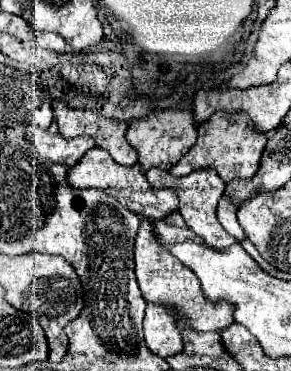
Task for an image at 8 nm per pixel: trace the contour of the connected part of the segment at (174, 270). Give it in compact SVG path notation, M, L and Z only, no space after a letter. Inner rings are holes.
M142 219L140 223L140 231L134 243L134 263L136 263L136 279L142 291L142 297L146 299L146 303L158 303L164 305L170 313L178 313L180 317L184 317L182 321L186 323L186 327L190 327L196 333L204 333L204 331L222 331L228 329L232 323L232 315L230 315L230 305L228 303L220 303L220 307L214 307L212 303L206 303L206 299L202 299L200 293L200 283L196 279L196 275L184 267L178 259L174 259L164 247L160 247L152 235L152 219Z

